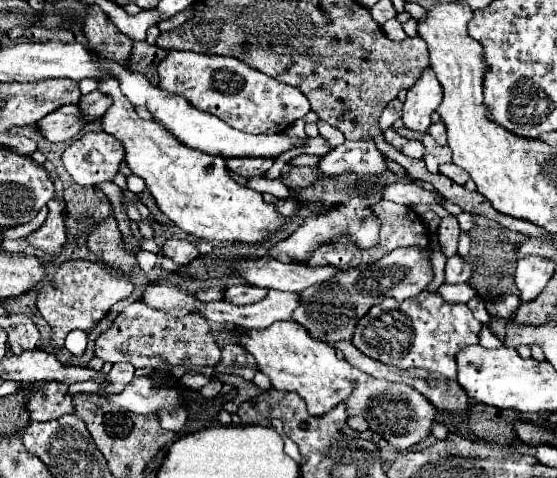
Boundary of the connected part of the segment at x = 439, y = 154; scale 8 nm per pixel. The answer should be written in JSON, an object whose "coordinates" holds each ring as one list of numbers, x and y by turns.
{"coordinates":[[426,134,426,136,422,138,422,144,424,144,424,148,426,148,422,160,426,162,426,168,428,168,432,174,438,172,438,166,440,166,440,164,452,160,452,150,450,150,450,146,440,146,430,134]]}

